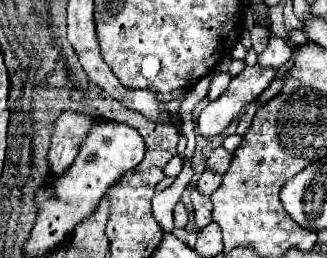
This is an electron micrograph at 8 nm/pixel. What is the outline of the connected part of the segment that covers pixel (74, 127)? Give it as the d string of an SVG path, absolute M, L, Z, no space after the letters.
M67 110L59 116L49 150L49 164L53 174L63 176L67 172L93 124L93 118L79 114L75 110Z

